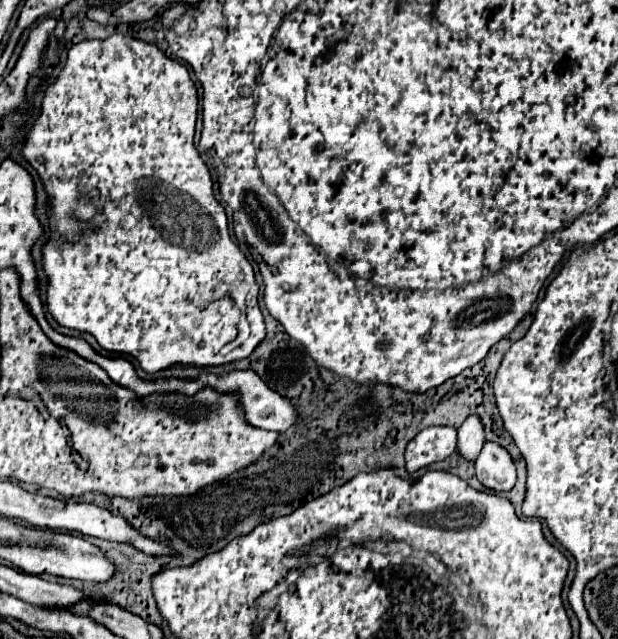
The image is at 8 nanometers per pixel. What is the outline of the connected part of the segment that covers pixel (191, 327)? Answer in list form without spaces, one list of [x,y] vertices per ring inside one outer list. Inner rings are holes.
[[[114,33],[106,39],[90,39],[90,41],[80,41],[68,49],[68,59],[60,75],[52,85],[48,85],[44,99],[42,99],[42,109],[38,119],[32,123],[32,129],[26,133],[24,145],[22,145],[22,157],[26,163],[30,163],[42,181],[48,181],[50,175],[56,175],[62,181],[68,181],[76,175],[82,175],[78,183],[78,191],[86,189],[86,197],[92,193],[92,187],[96,185],[98,197],[94,199],[94,205],[100,209],[100,213],[94,217],[98,223],[96,231],[86,229],[82,237],[76,243],[60,243],[60,245],[44,245],[42,249],[42,267],[46,273],[46,307],[48,313],[54,317],[54,321],[62,327],[74,329],[74,331],[86,331],[96,337],[98,345],[110,353],[130,353],[138,359],[142,371],[146,373],[156,373],[162,369],[168,369],[172,365],[186,365],[186,367],[220,367],[238,359],[250,357],[254,347],[266,337],[266,327],[262,312],[258,305],[259,286],[255,280],[255,273],[252,265],[248,263],[246,255],[240,251],[240,247],[230,239],[228,231],[228,217],[224,207],[216,201],[214,197],[214,183],[210,177],[210,171],[206,163],[200,159],[196,147],[194,147],[194,125],[196,125],[196,109],[198,109],[198,95],[196,95],[196,85],[192,83],[188,69],[166,57],[154,43],[144,43],[140,39],[128,37]],[[249,289],[246,297],[246,309],[243,314],[247,314],[249,323],[247,324],[247,339],[237,337],[235,344],[228,347],[232,351],[224,351],[224,347],[218,345],[218,317],[226,315],[230,317],[234,313],[218,313],[218,311],[206,311],[208,305],[214,299],[230,294],[235,302],[241,302],[242,290]]]

